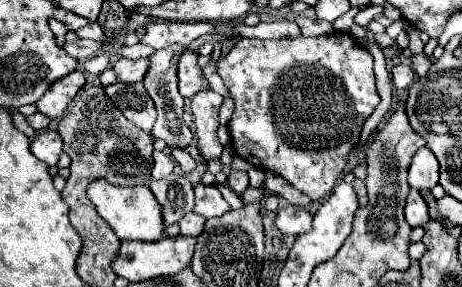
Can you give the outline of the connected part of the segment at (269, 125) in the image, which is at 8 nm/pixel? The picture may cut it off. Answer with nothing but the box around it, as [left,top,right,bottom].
[218,33,380,201]

